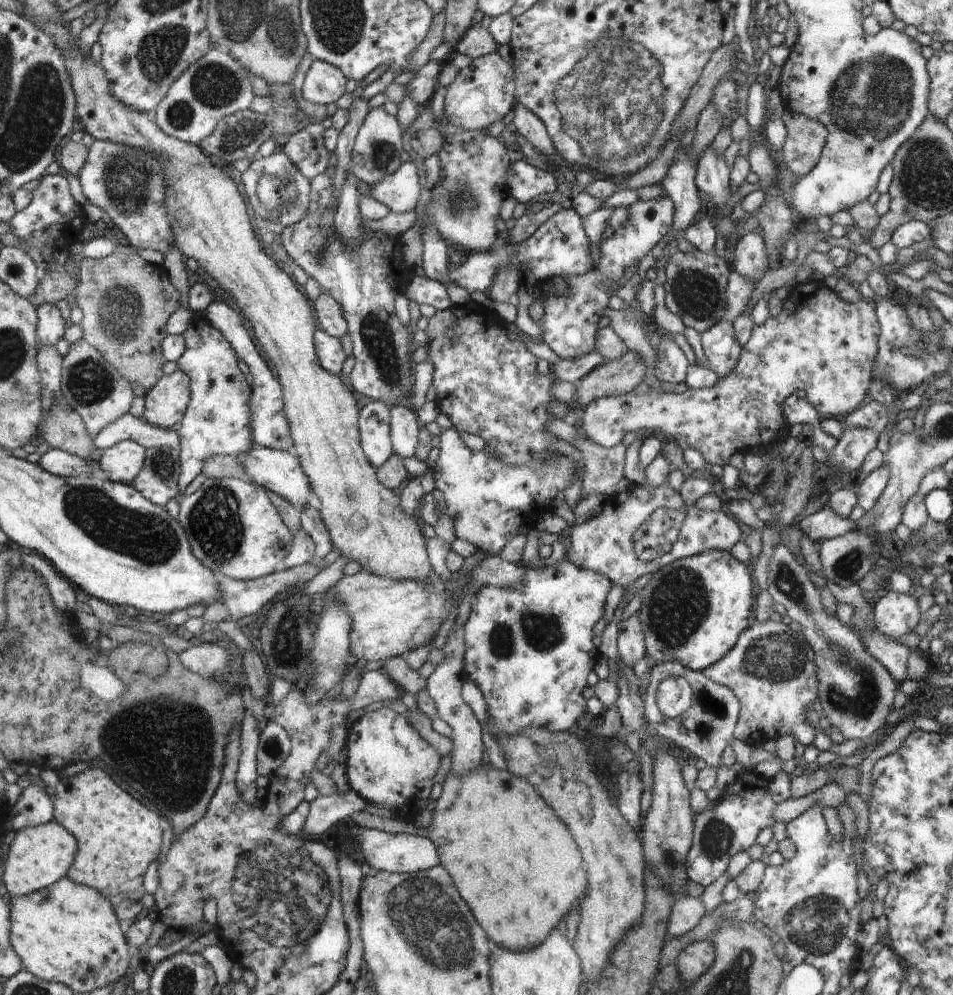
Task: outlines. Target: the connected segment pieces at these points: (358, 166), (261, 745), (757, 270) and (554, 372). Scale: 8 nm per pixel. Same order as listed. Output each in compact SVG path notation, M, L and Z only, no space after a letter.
M382 105L372 107L357 133L351 154L350 171L355 178L372 186L386 175L396 172L401 165L402 133L403 130L394 115L386 113Z
M269 720L259 734L256 751L257 773L268 778L282 766L290 751L288 733L274 720Z
M751 232L737 242L734 260L730 262L730 266L741 277L753 281L756 286L770 267L768 261L764 238Z
M591 350L588 354L575 359L561 359L551 365L550 375L560 382L570 382L577 384L594 367L604 363L604 357L596 350Z

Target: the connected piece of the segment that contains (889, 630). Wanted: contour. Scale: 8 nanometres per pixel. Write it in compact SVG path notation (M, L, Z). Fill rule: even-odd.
M889 591L873 607L877 629L891 639L912 632L920 622L917 594Z

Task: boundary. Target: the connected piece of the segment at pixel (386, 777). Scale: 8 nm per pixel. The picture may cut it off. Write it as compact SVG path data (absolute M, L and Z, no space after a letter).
M385 706L365 712L361 719L346 729L346 776L350 789L368 803L399 813L405 811L405 821L414 825L421 811L431 802L429 794L434 786L434 776L438 774L438 767L443 756L420 736L404 715L397 713L390 707Z

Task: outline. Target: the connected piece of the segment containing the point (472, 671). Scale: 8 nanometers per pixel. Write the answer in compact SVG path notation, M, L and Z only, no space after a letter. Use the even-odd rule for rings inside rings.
M566 558L556 564L530 568L523 563L519 563L524 567L524 582L515 589L510 587L500 587L494 585L484 585L476 594L476 602L470 610L468 619L465 622L465 643L466 650L463 658L463 670L465 680L470 680L472 684L478 686L478 690L482 692L484 700L487 704L487 728L489 732L497 738L500 733L517 733L520 729L528 727L544 727L552 732L572 731L575 730L576 722L580 720L586 712L586 701L582 697L582 689L587 685L587 676L594 670L595 661L599 659L601 654L598 648L592 643L592 627L604 614L604 604L606 596L612 588L613 584L604 576L594 571L582 570L574 563Z

